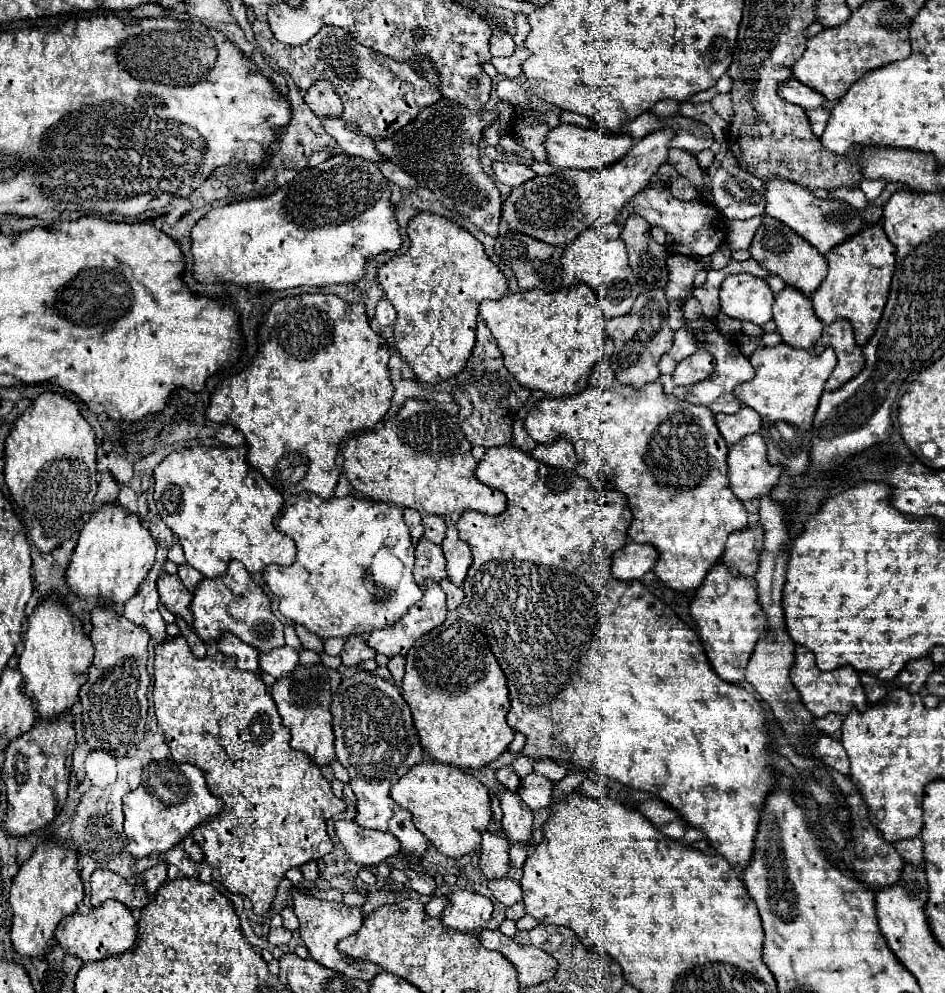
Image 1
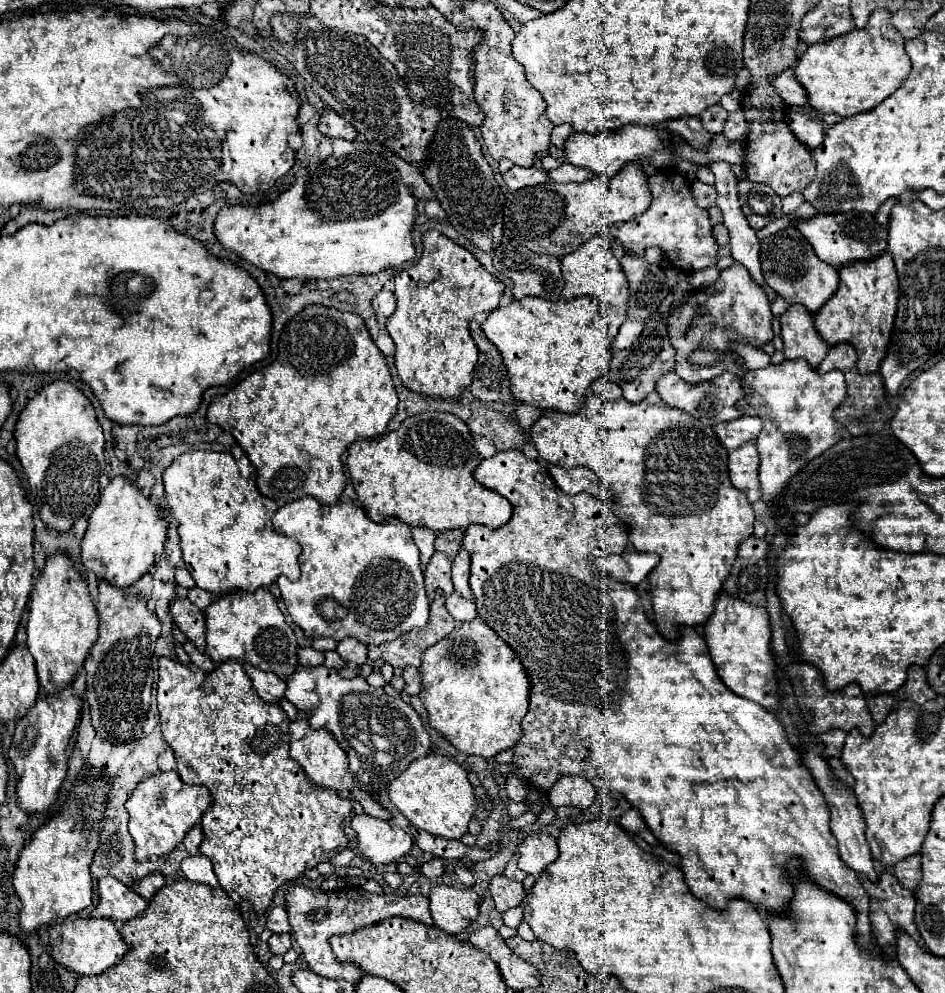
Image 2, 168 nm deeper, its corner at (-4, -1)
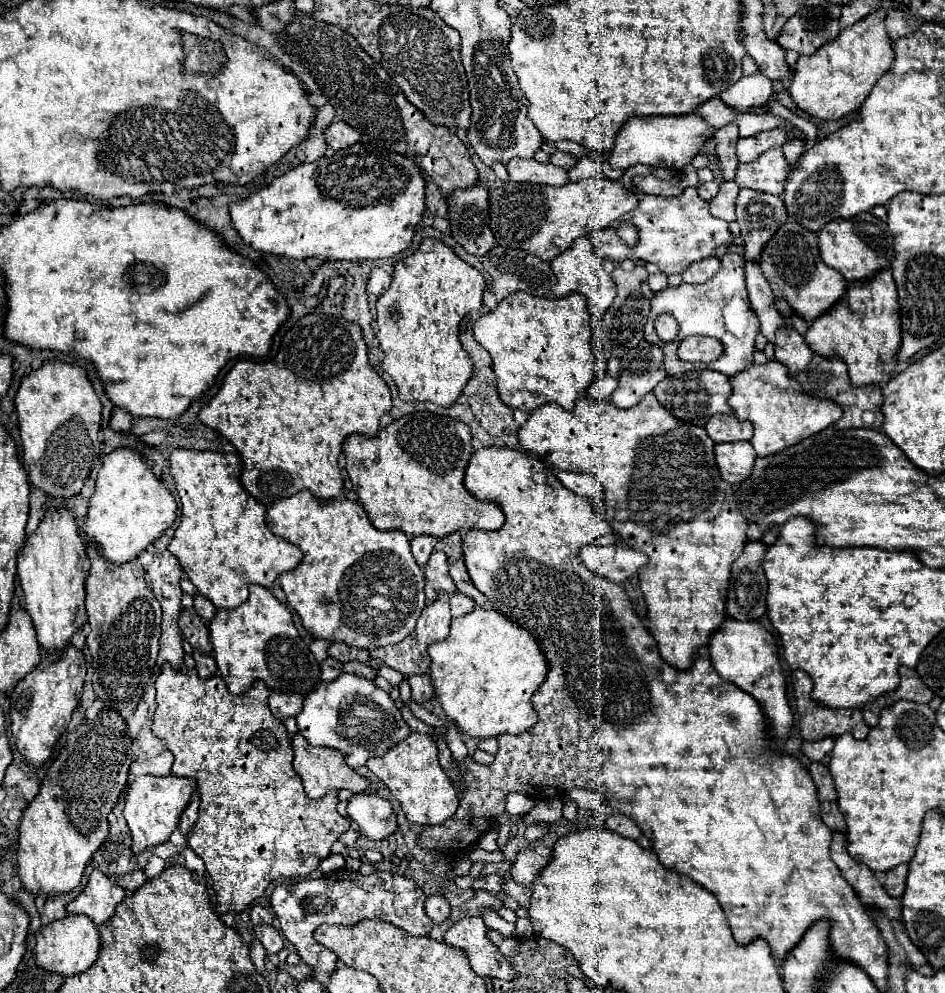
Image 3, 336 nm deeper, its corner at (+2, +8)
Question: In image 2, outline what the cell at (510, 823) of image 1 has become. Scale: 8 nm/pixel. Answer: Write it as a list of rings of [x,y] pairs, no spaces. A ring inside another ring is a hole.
[[[526,832],[526,838],[518,844],[518,856],[518,868],[538,878],[558,856],[556,838],[544,832]]]

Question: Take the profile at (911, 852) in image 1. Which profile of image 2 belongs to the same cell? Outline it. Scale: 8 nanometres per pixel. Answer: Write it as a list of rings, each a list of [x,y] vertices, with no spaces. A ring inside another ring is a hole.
[[[912,854],[900,862],[894,864],[894,874],[900,880],[900,884],[908,890],[914,890],[922,878],[920,872],[920,854]]]

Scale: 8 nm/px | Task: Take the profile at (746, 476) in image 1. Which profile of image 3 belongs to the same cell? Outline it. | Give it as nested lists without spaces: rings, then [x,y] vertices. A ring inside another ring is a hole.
[[[738,441],[738,443],[718,443],[714,447],[714,457],[720,477],[732,485],[740,485],[750,475],[756,453],[748,441]]]

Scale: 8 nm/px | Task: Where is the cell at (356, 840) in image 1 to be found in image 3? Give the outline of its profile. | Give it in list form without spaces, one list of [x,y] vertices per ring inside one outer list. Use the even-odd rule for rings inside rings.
[[[372,793],[352,795],[348,799],[348,815],[372,841],[388,839],[398,829],[390,801]]]

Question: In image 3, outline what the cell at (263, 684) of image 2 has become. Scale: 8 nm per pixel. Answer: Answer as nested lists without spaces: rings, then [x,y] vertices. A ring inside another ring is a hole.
[[[272,691],[270,693],[270,709],[274,717],[286,719],[286,717],[296,717],[302,709],[302,697],[300,695],[290,695],[284,691]]]

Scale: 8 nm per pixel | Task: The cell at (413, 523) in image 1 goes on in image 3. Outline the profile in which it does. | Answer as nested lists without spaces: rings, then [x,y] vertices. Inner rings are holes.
[[[420,535],[420,537],[412,539],[412,555],[414,555],[414,559],[416,559],[416,563],[420,567],[424,567],[428,563],[428,559],[430,559],[436,543],[438,543],[436,537],[424,537],[424,535]]]

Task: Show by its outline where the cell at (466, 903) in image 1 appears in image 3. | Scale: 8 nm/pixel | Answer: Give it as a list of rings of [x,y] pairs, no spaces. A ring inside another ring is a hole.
[[[442,895],[426,897],[426,913],[434,923],[442,923],[450,915],[450,905]]]

